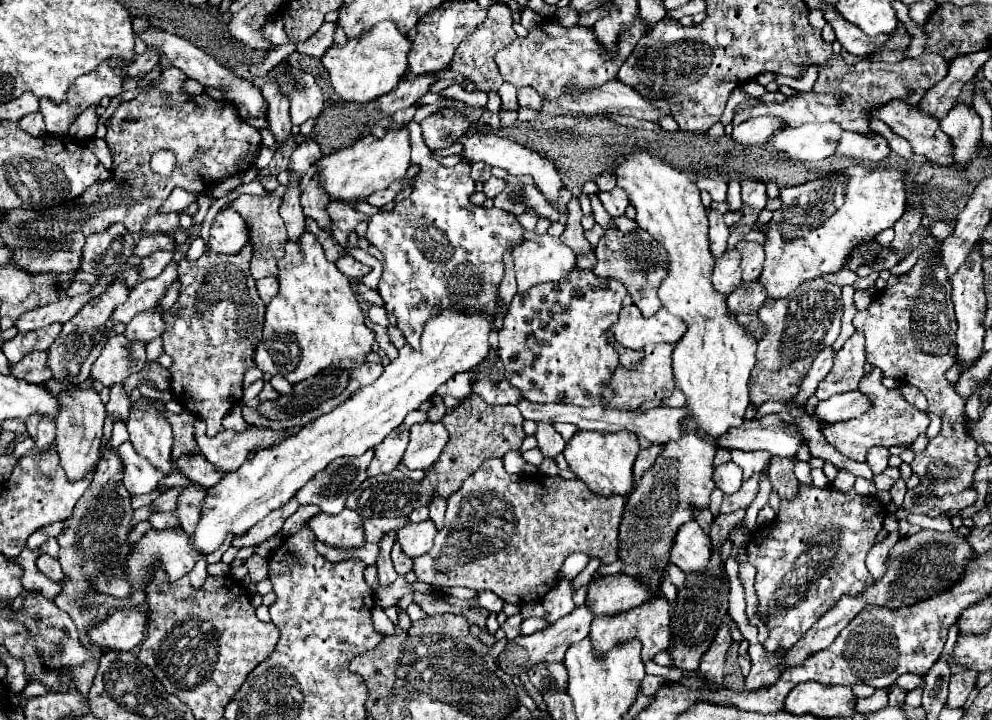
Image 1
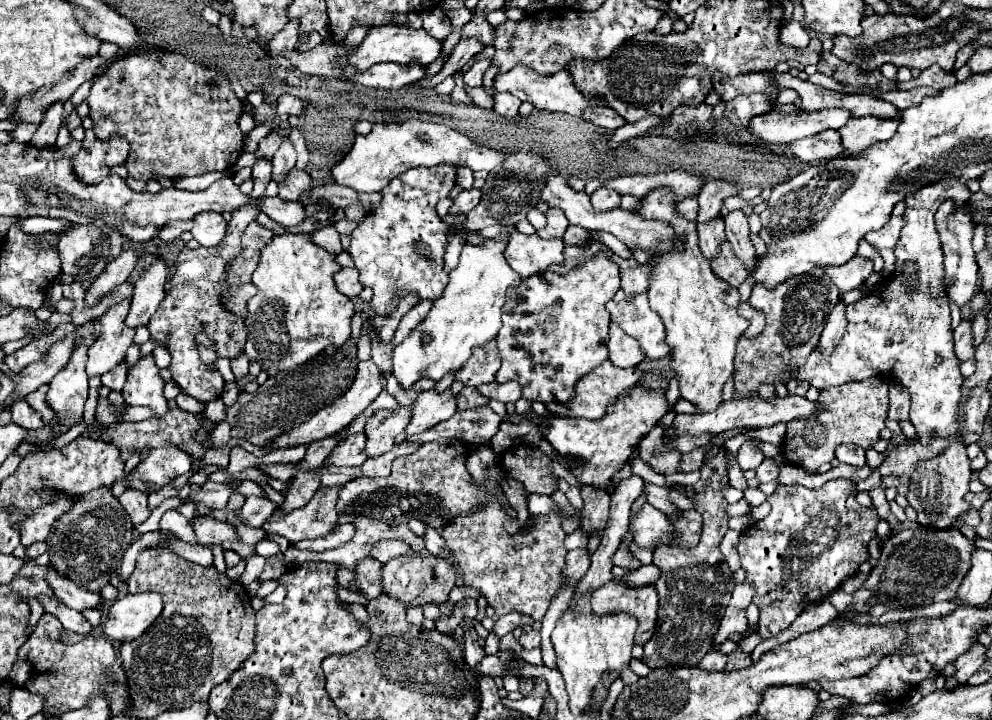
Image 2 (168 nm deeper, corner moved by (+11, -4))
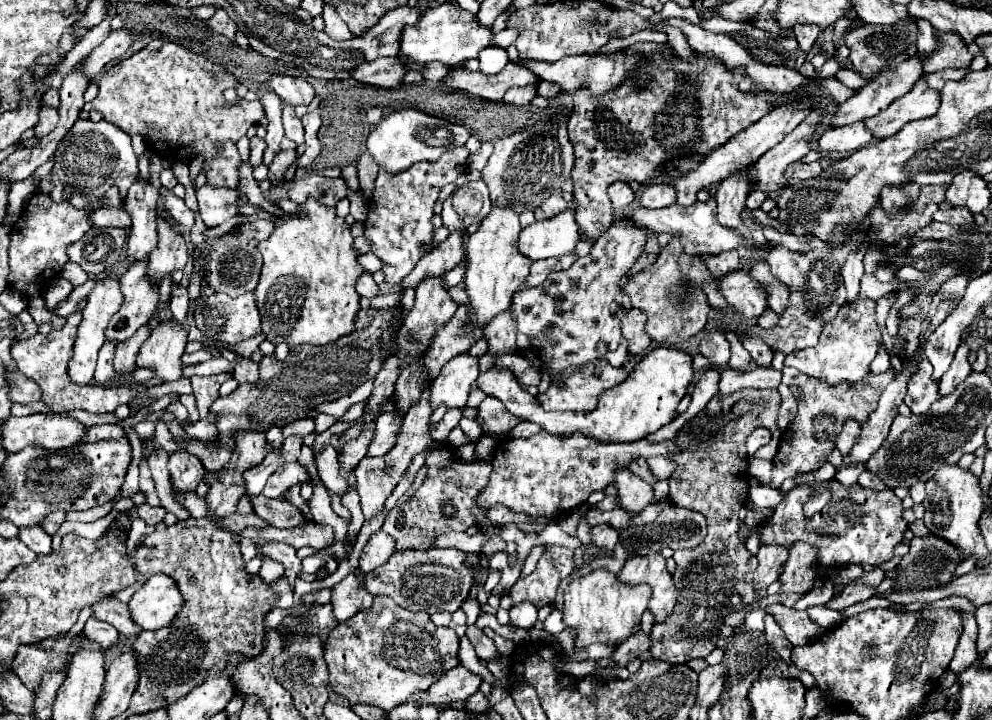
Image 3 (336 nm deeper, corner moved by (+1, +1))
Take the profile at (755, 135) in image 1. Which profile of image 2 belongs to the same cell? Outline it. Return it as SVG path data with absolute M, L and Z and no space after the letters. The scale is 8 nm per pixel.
M822 109L800 115L784 115L778 111L768 111L754 117L748 123L748 133L766 143L786 145L790 141L820 133L824 129L840 129L850 119L846 109Z

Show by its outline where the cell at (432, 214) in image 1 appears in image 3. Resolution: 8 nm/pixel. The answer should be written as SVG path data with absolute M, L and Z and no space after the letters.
M462 146L446 150L436 162L418 162L398 174L388 174L384 168L380 168L374 182L374 194L368 202L364 236L372 242L372 252L382 260L382 272L388 284L400 284L422 258L424 252L420 250L420 244L432 242L434 228L430 220L434 216L434 202L438 200L444 184L454 182L460 174L464 174L468 154L468 148Z

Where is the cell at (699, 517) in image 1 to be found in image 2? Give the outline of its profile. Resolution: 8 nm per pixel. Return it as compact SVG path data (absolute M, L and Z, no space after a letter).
M646 483L644 493L646 493L646 499L648 499L648 503L650 503L652 507L660 509L660 511L666 513L668 517L670 517L670 515L672 515L672 517L676 517L676 515L680 517L680 507L676 507L676 505L670 501L666 487L658 487L658 485Z

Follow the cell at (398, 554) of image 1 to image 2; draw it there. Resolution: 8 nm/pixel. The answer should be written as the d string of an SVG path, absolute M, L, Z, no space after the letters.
M366 557L356 565L356 587L368 599L378 597L382 593L382 563L378 559Z

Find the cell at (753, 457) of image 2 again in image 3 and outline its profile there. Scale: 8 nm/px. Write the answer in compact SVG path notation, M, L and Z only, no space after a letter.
M756 428L756 430L746 438L746 450L748 450L748 456L754 456L754 452L756 452L760 446L768 444L770 438L772 438L772 434L770 434L768 428Z

